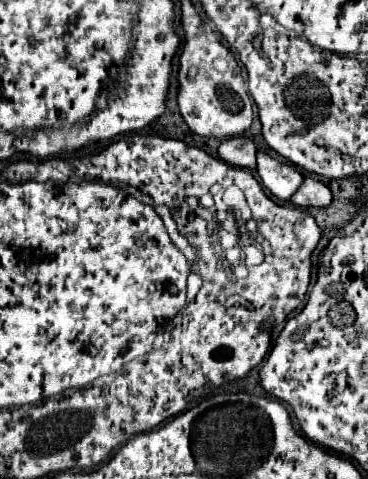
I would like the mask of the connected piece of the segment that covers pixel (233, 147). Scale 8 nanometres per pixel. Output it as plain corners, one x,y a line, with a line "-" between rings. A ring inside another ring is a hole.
234,136
226,138
218,146
218,156
224,158
224,162
232,166
242,166
242,168
254,168
256,166
256,146
252,138
248,136

